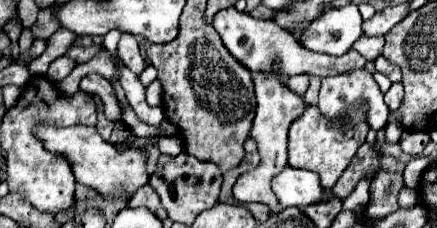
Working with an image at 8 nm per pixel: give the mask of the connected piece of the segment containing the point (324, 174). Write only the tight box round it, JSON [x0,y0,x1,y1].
[289,105,369,191]

